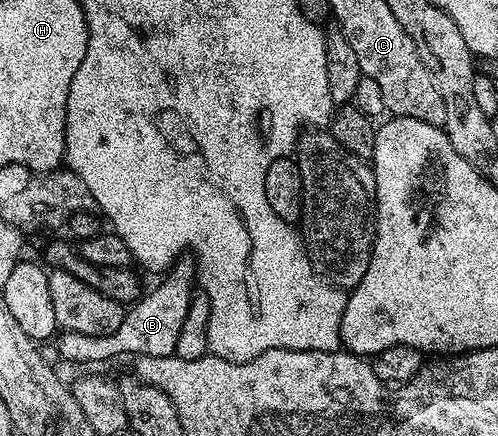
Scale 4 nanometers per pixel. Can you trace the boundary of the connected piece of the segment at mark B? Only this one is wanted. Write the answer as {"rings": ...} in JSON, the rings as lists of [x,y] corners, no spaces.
{"rings":[[[179,259],[170,266],[163,277],[166,278],[151,293],[150,290],[143,292],[142,296],[126,309],[124,319],[114,333],[80,335],[59,332],[56,337],[59,355],[66,361],[106,361],[109,357],[120,356],[121,353],[140,357],[174,356],[176,338],[180,336],[180,327],[184,323],[185,316],[188,315],[188,303],[196,289],[195,262],[190,259]]]}

